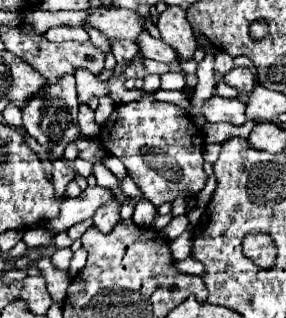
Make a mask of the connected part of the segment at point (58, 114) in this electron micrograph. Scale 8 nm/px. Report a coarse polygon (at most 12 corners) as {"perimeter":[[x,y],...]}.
{"perimeter":[[74,76],[46,84],[22,108],[44,148],[80,136]]}

